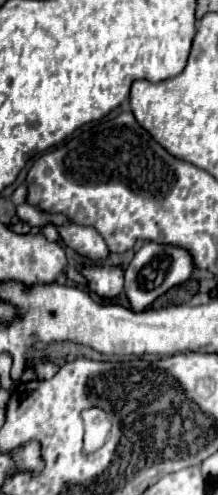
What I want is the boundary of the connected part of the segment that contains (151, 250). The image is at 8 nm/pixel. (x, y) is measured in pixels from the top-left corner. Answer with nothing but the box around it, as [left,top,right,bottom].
[124,241,194,311]

